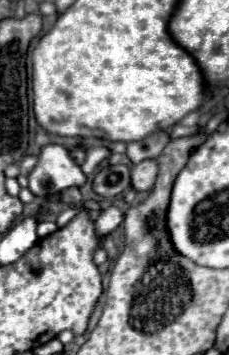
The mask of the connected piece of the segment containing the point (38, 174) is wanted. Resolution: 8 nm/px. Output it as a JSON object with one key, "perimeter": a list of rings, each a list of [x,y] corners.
{"perimeter":[[[47,145],[39,153],[35,169],[29,173],[29,191],[41,199],[59,195],[69,187],[81,187],[87,181],[81,167],[61,145]]]}

